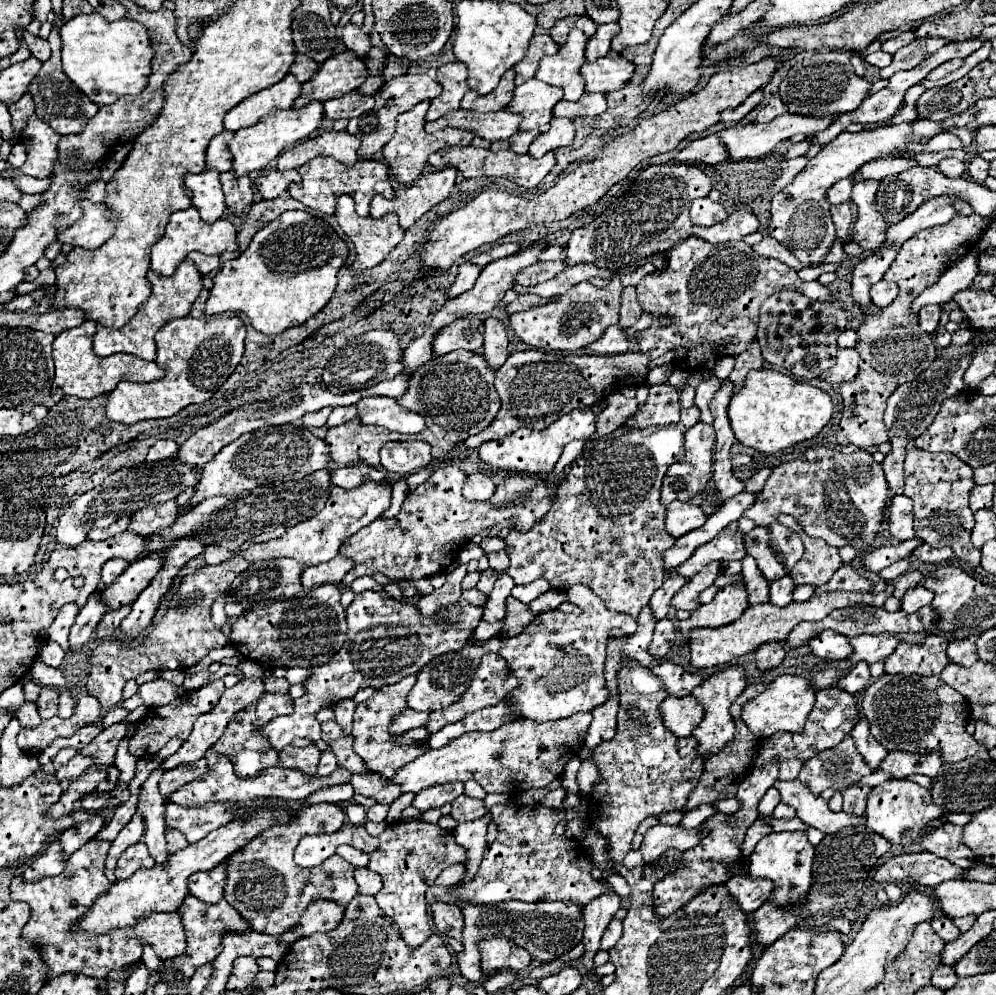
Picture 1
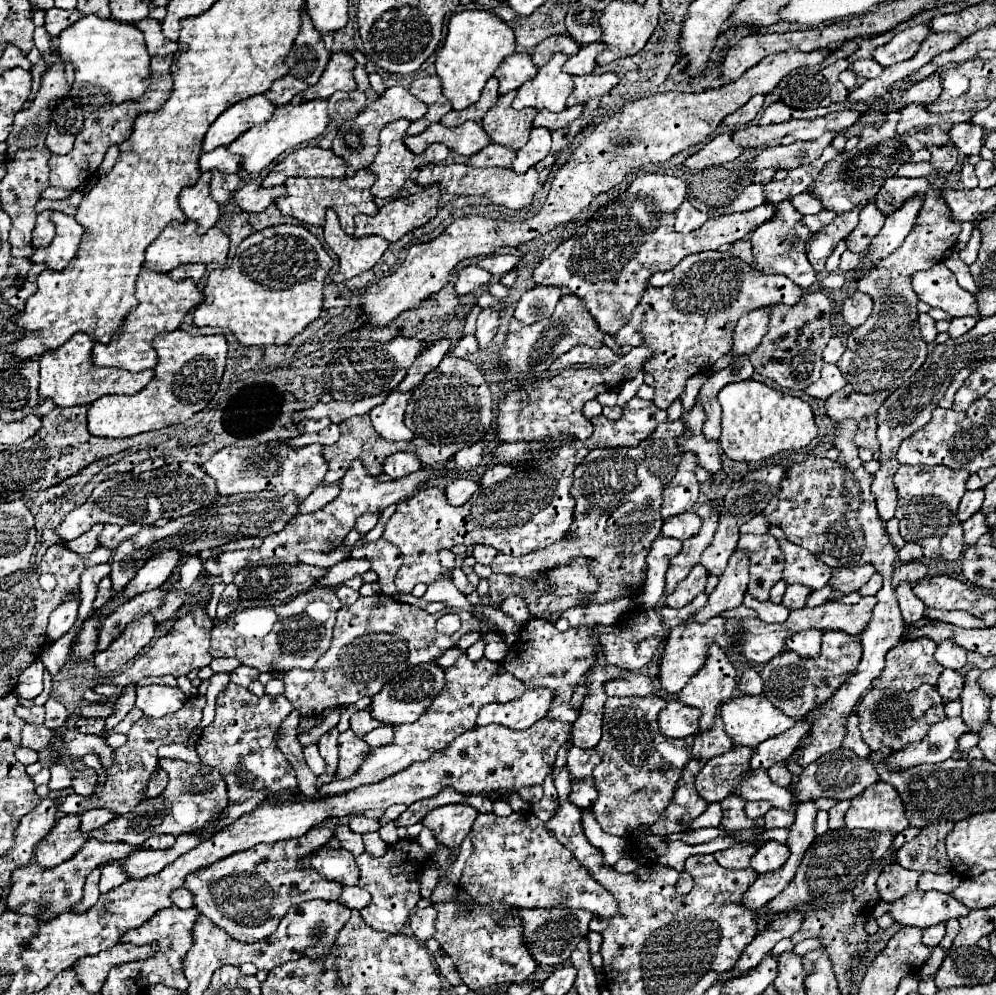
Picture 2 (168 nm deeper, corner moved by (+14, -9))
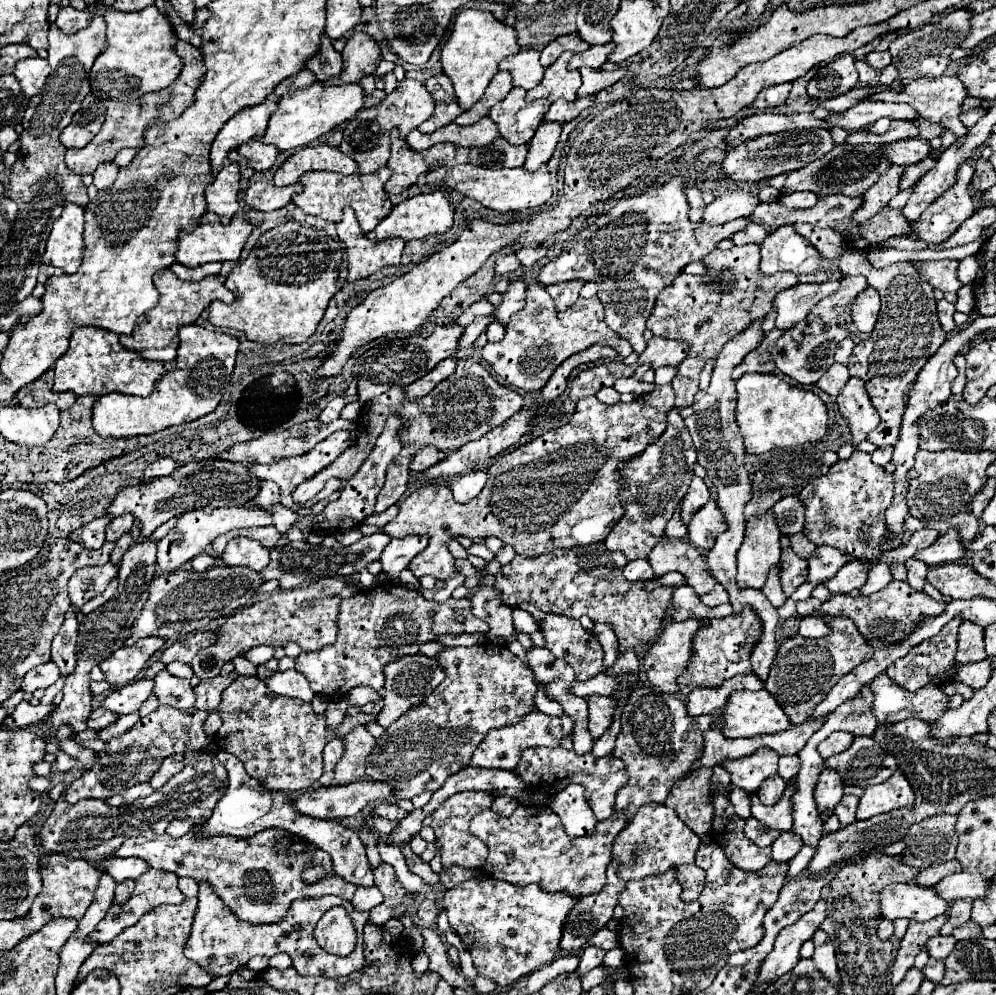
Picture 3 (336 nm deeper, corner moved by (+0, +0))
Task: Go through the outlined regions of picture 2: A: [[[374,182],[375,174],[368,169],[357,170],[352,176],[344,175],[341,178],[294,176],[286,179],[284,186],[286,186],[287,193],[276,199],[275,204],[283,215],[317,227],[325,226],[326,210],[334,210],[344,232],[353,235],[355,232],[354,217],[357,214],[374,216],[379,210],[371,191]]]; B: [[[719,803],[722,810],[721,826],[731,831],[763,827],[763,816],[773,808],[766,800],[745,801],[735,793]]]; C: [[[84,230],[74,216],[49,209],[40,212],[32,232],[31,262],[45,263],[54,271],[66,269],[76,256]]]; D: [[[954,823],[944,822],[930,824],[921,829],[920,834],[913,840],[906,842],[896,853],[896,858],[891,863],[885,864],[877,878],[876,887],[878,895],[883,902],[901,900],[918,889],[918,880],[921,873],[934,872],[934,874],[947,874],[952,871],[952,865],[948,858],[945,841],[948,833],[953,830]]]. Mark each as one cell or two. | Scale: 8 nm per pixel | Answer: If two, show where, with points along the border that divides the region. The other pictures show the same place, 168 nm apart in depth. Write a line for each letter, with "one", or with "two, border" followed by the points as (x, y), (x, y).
A: one
B: two, border (745, 801), (745, 815), (754, 820), (762, 818)
C: two, border (53, 211), (49, 216), (54, 226), (53, 237), (43, 248), (33, 250)
D: two, border (893, 860), (910, 869), (921, 872)

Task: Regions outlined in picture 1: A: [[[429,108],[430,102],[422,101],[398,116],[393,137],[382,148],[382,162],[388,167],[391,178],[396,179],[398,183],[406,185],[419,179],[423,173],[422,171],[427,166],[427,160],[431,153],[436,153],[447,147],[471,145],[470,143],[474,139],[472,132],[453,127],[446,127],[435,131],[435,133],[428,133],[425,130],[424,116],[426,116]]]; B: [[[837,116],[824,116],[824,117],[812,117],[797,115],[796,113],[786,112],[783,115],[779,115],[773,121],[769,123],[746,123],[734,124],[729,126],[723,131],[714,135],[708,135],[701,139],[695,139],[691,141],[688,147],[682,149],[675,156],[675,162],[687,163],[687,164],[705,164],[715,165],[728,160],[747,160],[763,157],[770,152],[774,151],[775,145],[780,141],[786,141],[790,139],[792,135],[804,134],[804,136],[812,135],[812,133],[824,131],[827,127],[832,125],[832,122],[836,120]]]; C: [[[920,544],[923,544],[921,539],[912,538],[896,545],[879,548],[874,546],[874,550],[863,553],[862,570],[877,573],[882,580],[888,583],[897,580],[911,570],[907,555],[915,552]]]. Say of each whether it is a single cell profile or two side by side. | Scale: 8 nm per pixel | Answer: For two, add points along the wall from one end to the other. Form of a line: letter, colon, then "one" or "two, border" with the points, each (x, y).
A: one
B: two, border (717, 134), (724, 147), (730, 159)
C: two, border (906, 558), (895, 560), (877, 573)

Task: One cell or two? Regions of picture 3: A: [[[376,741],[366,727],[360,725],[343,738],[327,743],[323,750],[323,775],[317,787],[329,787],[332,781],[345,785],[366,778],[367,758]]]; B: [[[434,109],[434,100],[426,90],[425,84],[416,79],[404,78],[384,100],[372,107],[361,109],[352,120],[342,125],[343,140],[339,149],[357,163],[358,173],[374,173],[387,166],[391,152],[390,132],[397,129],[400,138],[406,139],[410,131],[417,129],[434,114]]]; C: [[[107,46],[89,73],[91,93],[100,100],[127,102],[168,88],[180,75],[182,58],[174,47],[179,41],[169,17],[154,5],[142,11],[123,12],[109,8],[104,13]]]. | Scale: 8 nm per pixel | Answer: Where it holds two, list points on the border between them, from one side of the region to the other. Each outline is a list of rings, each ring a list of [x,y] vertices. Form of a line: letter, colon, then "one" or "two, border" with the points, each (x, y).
A: two, border (343, 738), (343, 753), (335, 763), (333, 771), (334, 780)
B: one
C: one

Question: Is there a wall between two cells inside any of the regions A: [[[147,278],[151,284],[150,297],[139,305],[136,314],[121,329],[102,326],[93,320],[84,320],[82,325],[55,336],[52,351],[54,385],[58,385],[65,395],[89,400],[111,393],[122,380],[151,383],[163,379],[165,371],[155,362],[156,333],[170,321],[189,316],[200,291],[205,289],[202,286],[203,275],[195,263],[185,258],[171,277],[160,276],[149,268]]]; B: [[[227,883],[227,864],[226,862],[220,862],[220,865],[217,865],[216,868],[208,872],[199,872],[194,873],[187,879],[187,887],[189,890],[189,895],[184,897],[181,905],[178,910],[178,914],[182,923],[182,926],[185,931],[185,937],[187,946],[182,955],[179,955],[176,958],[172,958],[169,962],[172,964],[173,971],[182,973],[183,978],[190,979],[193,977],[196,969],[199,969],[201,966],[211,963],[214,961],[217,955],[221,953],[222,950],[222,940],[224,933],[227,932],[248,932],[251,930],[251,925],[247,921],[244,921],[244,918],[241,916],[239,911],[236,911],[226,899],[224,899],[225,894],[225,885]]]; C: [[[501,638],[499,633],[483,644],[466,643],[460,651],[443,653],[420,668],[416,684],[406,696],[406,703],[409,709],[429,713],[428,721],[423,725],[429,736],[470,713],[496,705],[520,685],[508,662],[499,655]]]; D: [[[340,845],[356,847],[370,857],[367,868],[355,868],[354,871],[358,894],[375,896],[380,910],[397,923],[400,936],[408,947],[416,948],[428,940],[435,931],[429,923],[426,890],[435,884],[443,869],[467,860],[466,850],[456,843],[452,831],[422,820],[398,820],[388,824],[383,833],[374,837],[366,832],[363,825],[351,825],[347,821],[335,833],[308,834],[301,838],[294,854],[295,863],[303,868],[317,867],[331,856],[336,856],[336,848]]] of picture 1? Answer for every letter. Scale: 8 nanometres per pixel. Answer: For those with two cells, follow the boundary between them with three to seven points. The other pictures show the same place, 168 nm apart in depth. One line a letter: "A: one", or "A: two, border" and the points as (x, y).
A: two, border (97, 324), (92, 338), (92, 349), (100, 356), (130, 353), (154, 361)
B: two, border (189, 895), (192, 894), (210, 903), (223, 898)
C: two, border (498, 652), (486, 652), (479, 659), (470, 684), (454, 703), (447, 704), (429, 714)
D: two, border (367, 868), (375, 871), (382, 881), (382, 885), (375, 896)

